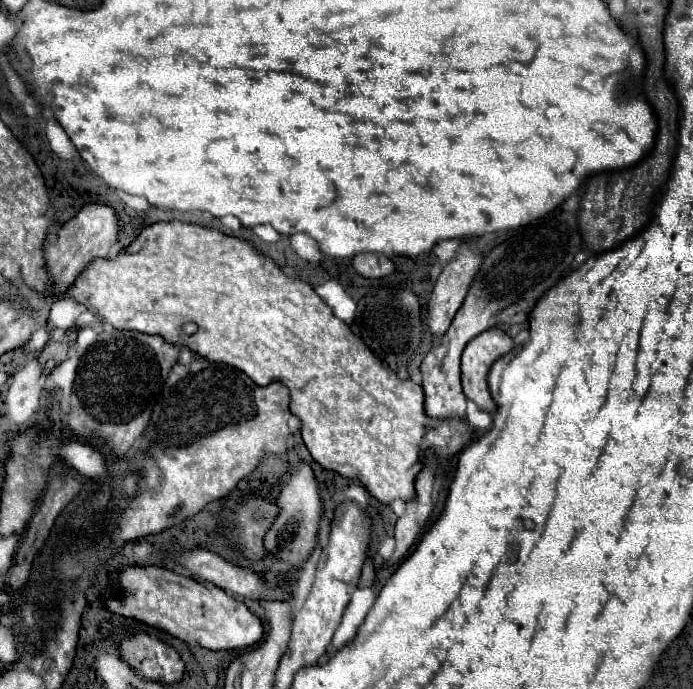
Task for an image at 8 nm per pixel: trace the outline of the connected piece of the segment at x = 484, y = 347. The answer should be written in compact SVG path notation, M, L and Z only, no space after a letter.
M488 329L474 337L462 353L462 377L464 395L474 401L482 411L496 411L488 387L488 373L496 359L504 357L514 349L514 341L500 329Z

